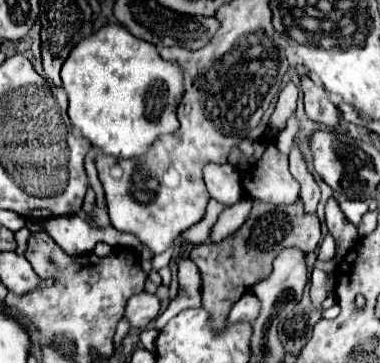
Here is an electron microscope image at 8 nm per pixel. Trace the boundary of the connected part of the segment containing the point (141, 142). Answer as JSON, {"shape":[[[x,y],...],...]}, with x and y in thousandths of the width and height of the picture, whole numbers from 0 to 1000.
{"shape":[[[313,63],[276,69],[234,107],[203,118],[182,163],[166,174],[161,212],[182,267],[176,311],[187,339],[218,366],[218,377],[229,377],[250,405],[261,405],[282,427],[303,427],[324,438],[382,427],[397,394],[408,394],[424,372],[461,366],[471,350],[461,306],[487,256],[476,185],[466,174],[445,174],[424,163],[418,140],[397,118],[350,102]]]}

